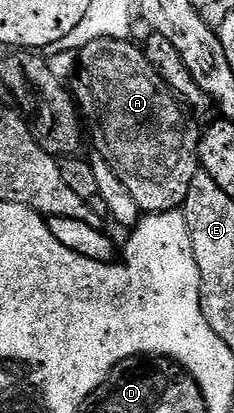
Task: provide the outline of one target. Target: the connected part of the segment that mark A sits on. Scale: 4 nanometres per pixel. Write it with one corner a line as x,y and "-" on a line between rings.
92,41
92,45
84,45
80,59
98,106
101,155
132,193
139,212
159,215
179,210
185,204
188,189
192,189
192,177
200,169
199,124
134,41

